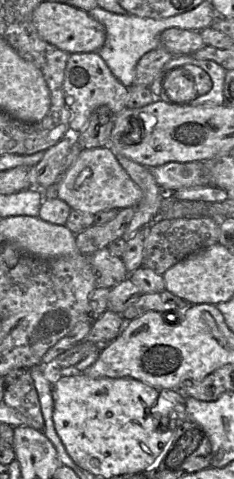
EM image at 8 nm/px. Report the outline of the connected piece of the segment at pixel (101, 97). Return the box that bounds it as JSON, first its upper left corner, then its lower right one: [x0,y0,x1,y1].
[63,52,128,133]

